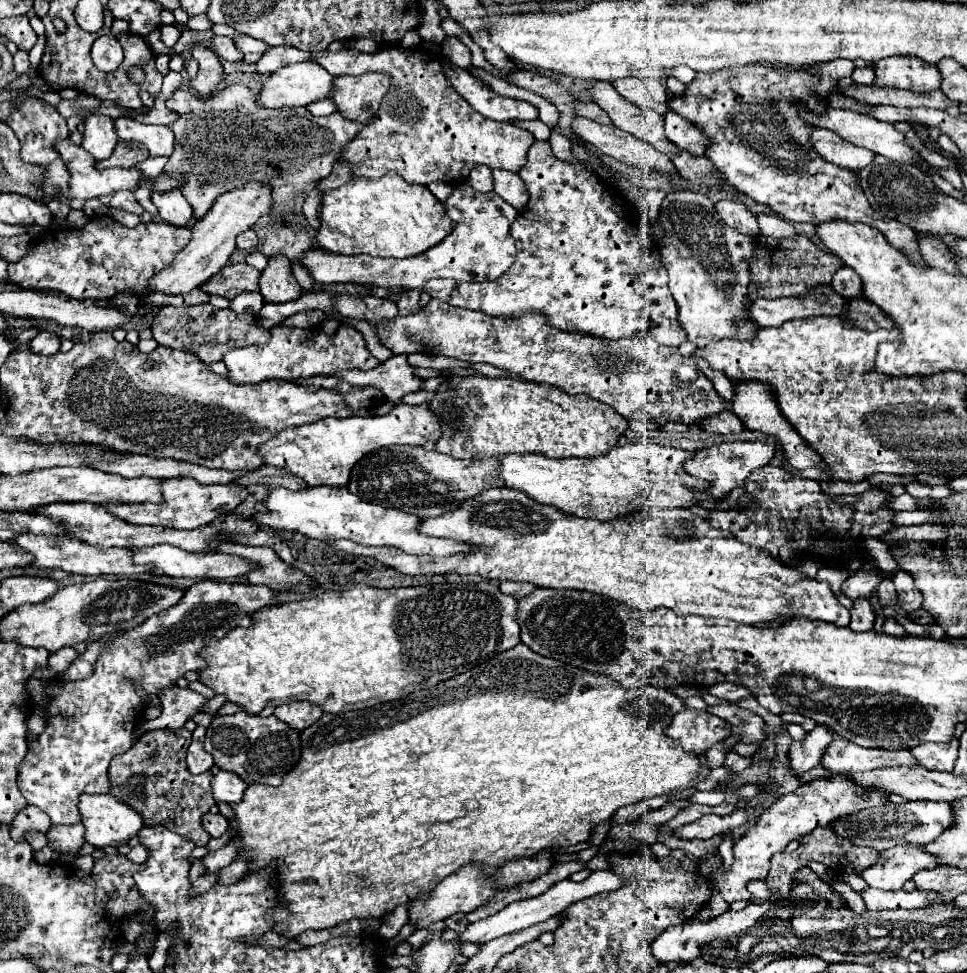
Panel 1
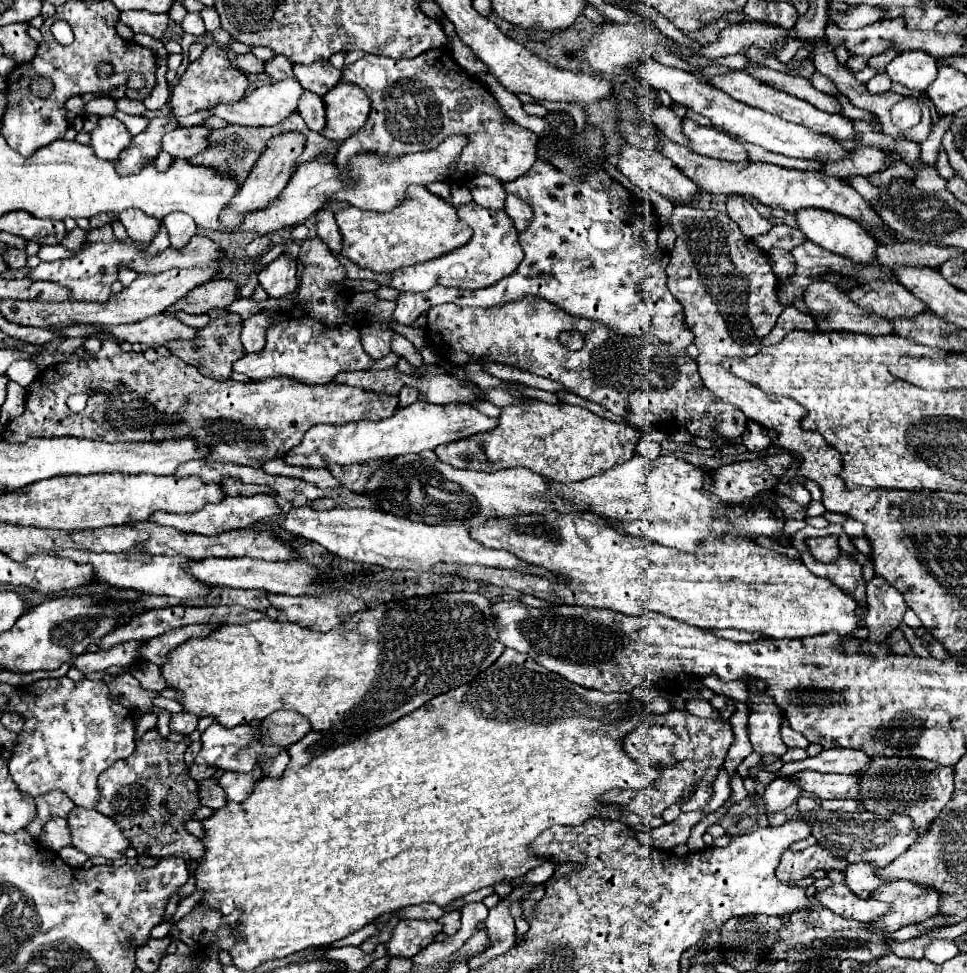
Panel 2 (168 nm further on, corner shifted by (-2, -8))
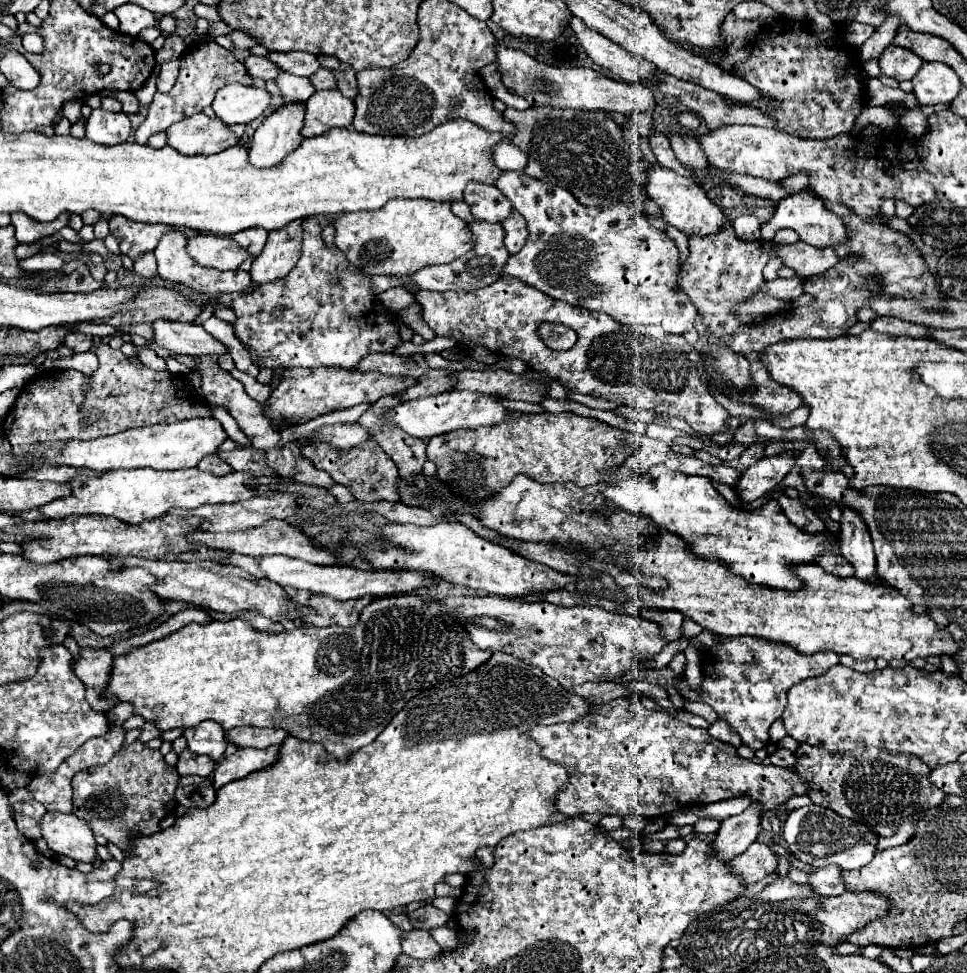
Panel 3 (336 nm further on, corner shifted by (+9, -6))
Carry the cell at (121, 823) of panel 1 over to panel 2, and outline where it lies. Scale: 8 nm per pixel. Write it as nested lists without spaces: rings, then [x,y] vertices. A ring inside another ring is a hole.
[[[73,808],[67,816],[69,832],[73,836],[73,848],[93,856],[103,856],[107,860],[119,860],[125,856],[129,840],[123,838],[117,824],[95,812],[85,808]]]

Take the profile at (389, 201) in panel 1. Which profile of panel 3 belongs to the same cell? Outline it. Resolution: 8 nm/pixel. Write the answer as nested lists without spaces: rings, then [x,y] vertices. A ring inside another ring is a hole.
[[[390,200],[382,210],[370,212],[344,212],[334,222],[336,236],[334,244],[346,254],[346,260],[362,270],[364,274],[386,274],[386,276],[410,276],[416,270],[432,264],[448,264],[472,248],[472,234],[468,224],[450,212],[450,202],[436,200]]]

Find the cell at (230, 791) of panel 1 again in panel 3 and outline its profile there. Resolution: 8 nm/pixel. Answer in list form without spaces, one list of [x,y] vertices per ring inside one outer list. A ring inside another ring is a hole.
[[[270,746],[270,748],[264,748],[264,750],[258,750],[258,748],[238,748],[236,754],[226,756],[216,766],[216,770],[212,774],[214,788],[218,790],[218,788],[222,788],[228,782],[240,780],[240,778],[244,778],[246,774],[250,774],[254,770],[270,766],[270,762],[274,762],[276,754],[278,754],[278,746]]]

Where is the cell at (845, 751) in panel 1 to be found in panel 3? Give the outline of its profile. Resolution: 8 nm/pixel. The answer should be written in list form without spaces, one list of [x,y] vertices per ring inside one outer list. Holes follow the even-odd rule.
[[[778,748],[778,750],[770,756],[770,760],[772,760],[774,766],[782,766],[782,768],[792,768],[792,766],[796,764],[796,756],[794,756],[794,752],[784,750],[784,748]]]

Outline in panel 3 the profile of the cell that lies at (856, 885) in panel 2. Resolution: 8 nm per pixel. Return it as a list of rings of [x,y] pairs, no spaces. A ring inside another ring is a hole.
[[[824,866],[824,868],[818,868],[816,872],[810,872],[808,876],[810,876],[808,884],[820,896],[840,896],[846,892],[842,870],[838,866]]]

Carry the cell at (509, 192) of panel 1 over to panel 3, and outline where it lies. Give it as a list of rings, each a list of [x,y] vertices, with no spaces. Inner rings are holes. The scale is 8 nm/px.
[[[512,210],[508,218],[504,218],[502,222],[502,228],[506,230],[506,238],[504,238],[504,244],[508,248],[510,254],[516,254],[522,250],[526,238],[528,238],[528,230],[526,230],[526,220],[522,218],[520,212]]]

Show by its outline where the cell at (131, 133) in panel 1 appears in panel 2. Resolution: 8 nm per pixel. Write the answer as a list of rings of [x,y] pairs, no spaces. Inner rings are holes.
[[[189,126],[175,128],[163,136],[163,150],[167,150],[173,158],[191,158],[209,148],[211,128],[207,126]]]

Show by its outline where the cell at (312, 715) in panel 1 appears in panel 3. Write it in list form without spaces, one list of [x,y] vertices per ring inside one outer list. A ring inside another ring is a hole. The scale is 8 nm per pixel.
[[[238,726],[226,732],[228,740],[240,748],[268,748],[282,744],[288,736],[284,730],[278,728],[258,728],[258,726]]]

